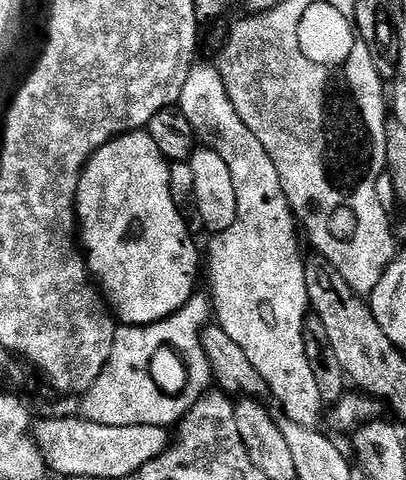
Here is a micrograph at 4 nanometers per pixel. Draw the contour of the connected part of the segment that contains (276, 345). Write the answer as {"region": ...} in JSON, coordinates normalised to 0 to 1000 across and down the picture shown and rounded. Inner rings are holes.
{"region":[[[475,138],[468,160],[448,185],[448,202],[443,204],[438,225],[475,265],[480,288],[500,304],[517,308],[527,319],[537,319],[537,327],[547,327],[547,335],[557,335],[557,346],[567,350],[567,360],[576,369],[576,402],[586,402],[586,452],[576,452],[576,469],[567,469],[567,477],[557,477],[544,490],[522,490],[517,498],[522,508],[515,510],[512,523],[507,515],[507,573],[512,565],[512,581],[522,588],[517,629],[527,642],[527,665],[537,679],[557,685],[557,694],[567,694],[567,710],[576,710],[576,719],[586,719],[596,727],[596,735],[606,735],[606,744],[616,744],[616,760],[626,760],[631,775],[650,788],[650,806],[658,813],[670,813],[672,827],[700,846],[700,856],[695,856],[697,871],[724,877],[746,890],[778,890],[786,883],[786,873],[788,879],[793,873],[793,860],[788,869],[793,842],[788,821],[783,819],[783,794],[773,794],[773,777],[764,777],[764,752],[754,752],[749,669],[764,654],[764,633],[759,629],[759,613],[754,610],[751,533],[746,529],[739,531],[739,506],[729,500],[734,458],[719,446],[719,431],[709,423],[704,402],[695,394],[695,377],[685,369],[685,352],[675,352],[675,335],[665,335],[665,319],[655,319],[655,310],[645,310],[645,294],[635,294],[635,285],[626,285],[626,277],[616,277],[616,269],[606,269],[596,244],[586,244],[586,227],[576,227],[576,219],[557,194],[557,177],[547,169],[539,146],[530,138],[493,138]]]}

